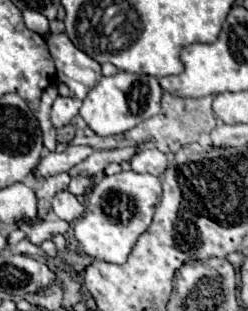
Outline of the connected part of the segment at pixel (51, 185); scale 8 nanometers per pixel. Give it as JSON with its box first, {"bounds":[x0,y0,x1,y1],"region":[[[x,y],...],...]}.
{"bounds":[35,172,71,220],"region":[[[63,172],[63,174],[57,174],[57,176],[47,178],[43,184],[37,184],[35,194],[39,198],[39,220],[45,220],[49,216],[49,212],[51,212],[51,208],[49,208],[51,198],[59,190],[65,190],[69,186],[69,180],[71,180],[71,176],[67,172]]]}

